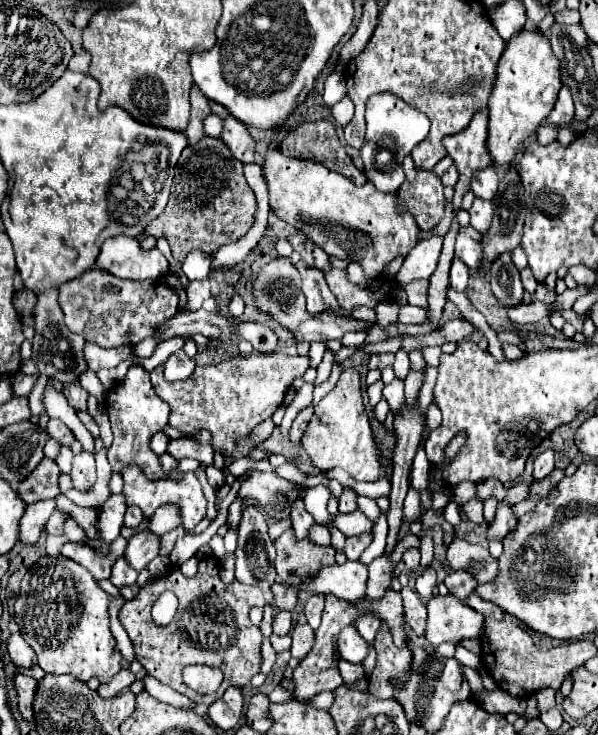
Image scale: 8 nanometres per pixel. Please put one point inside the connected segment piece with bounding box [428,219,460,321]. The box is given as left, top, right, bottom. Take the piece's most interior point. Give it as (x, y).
(438, 286)

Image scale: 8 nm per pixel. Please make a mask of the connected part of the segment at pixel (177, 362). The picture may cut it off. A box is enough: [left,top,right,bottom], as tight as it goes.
[163,349,196,380]

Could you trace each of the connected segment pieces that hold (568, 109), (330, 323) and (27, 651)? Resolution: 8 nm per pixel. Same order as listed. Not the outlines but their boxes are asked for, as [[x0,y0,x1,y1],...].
[[548,85,574,125],[252,257,364,341],[6,631,36,667]]

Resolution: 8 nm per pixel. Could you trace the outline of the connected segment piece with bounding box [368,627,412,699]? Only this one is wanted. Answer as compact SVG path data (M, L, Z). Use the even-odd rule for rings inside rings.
M380 627L376 639L374 639L374 649L378 653L378 661L376 667L370 675L370 687L368 691L372 691L372 695L376 695L378 699L390 699L392 697L392 687L388 687L388 679L392 679L390 675L396 673L396 679L404 679L404 671L408 671L408 659L412 659L412 655L408 655L408 651L398 649L392 643L392 635L388 635L388 631L384 631L384 627Z

